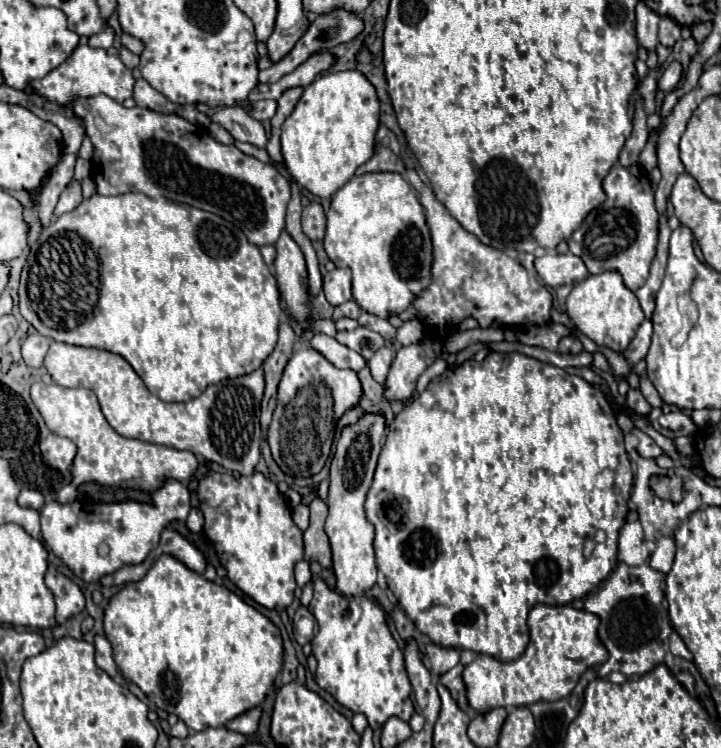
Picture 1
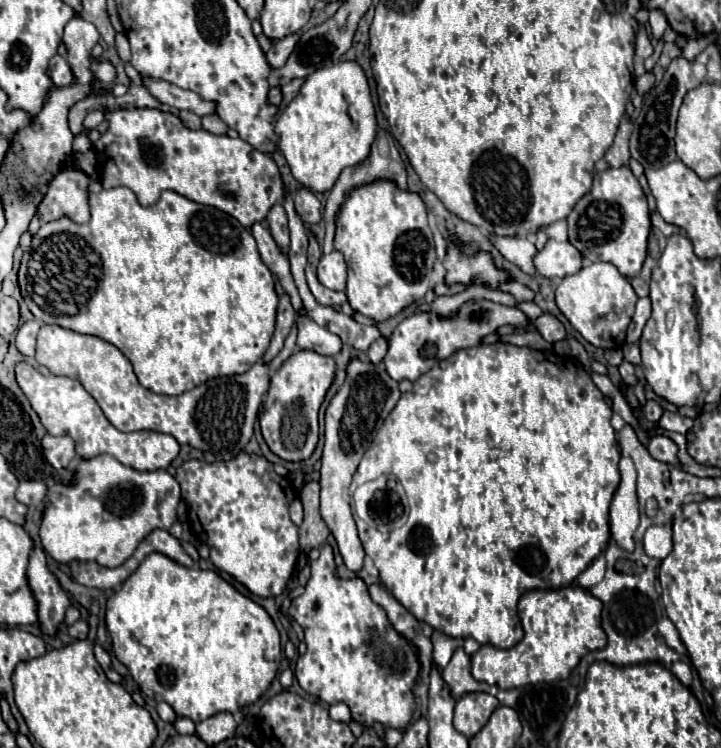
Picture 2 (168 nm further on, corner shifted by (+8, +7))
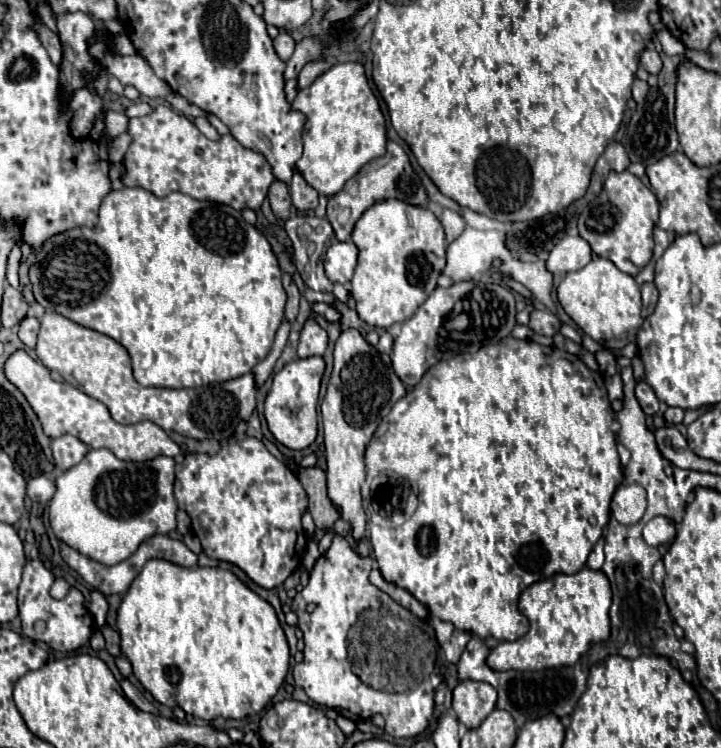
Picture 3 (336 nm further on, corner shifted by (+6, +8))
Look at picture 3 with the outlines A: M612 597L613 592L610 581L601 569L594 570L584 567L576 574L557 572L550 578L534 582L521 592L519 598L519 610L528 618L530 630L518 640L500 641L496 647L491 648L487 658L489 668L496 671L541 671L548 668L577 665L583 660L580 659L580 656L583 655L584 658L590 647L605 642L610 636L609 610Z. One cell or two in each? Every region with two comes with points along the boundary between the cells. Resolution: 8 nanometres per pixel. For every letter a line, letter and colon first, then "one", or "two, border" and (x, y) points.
A: one

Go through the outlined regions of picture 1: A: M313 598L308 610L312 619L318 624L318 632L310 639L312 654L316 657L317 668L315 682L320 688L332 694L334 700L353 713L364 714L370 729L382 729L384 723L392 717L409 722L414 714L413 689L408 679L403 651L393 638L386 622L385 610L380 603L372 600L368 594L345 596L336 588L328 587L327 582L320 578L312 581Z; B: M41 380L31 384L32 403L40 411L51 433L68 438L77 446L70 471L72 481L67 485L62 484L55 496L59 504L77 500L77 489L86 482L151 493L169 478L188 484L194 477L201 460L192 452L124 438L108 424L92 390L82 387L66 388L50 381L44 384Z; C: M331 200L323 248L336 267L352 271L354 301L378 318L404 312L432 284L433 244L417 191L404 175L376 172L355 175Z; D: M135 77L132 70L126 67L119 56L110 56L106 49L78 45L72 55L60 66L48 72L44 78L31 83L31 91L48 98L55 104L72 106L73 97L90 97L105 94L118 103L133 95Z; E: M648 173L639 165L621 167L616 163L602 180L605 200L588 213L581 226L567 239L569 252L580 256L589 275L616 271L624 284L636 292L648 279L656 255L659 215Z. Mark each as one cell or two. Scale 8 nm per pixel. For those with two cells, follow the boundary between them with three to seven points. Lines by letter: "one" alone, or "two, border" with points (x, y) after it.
A: one
B: one
C: one
D: one
E: one

